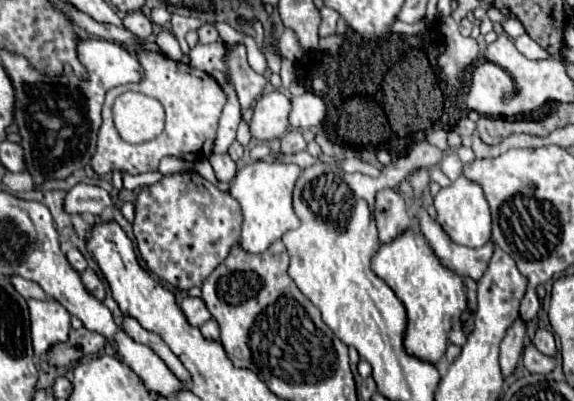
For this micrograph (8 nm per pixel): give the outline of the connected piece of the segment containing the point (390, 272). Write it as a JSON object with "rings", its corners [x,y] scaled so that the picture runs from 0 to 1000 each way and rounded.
{"rings":[[[707,574],[679,608],[666,608],[648,643],[648,673],[686,723],[707,768],[704,873],[728,898],[763,908],[777,878],[787,803],[812,773],[808,698],[767,658],[728,574]]]}

